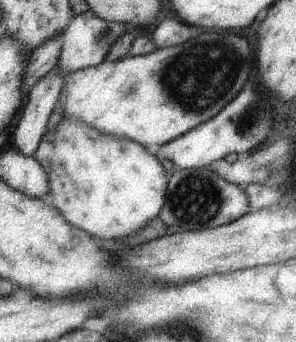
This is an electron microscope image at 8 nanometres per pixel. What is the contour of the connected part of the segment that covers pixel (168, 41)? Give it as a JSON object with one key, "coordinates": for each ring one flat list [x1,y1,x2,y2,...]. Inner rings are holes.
{"coordinates":[[160,17,149,31,157,49,171,47,183,43,191,37,197,37,201,31,205,32,205,28,192,26,184,21,180,23,175,19]]}

